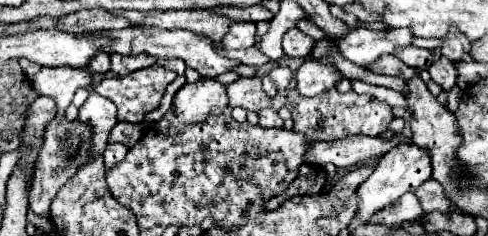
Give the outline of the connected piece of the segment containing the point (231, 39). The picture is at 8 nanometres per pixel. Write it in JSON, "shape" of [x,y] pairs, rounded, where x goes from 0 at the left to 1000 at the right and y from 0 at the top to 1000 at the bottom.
{"shape":[[[480,89],[471,131],[459,157],[463,208],[504,208],[525,191],[525,97]]]}

